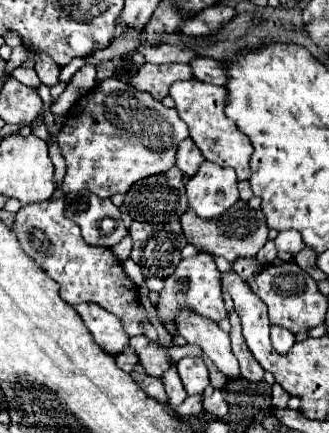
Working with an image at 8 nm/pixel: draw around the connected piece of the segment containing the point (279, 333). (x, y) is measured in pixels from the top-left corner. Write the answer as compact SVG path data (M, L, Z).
M271 327L271 341L277 353L285 355L293 343L295 343L295 335L291 335L291 331L287 331L285 327Z

